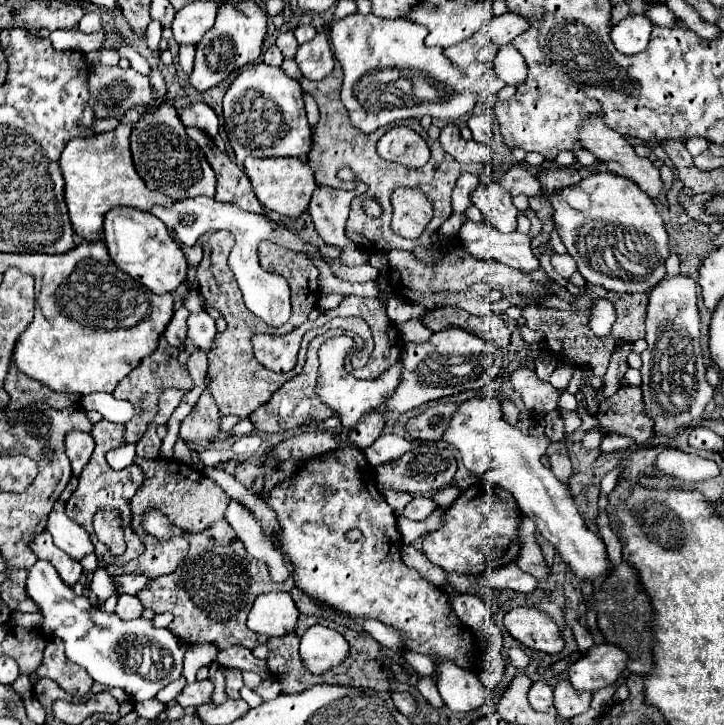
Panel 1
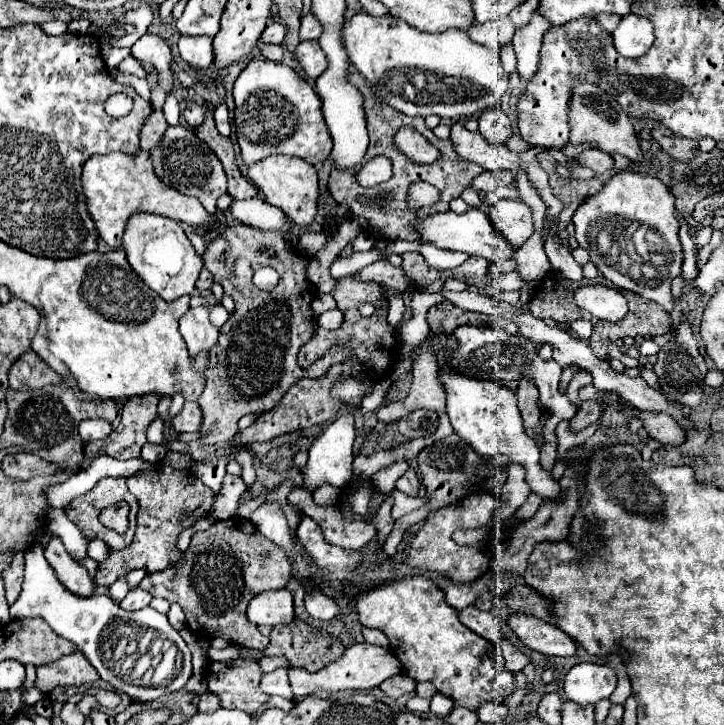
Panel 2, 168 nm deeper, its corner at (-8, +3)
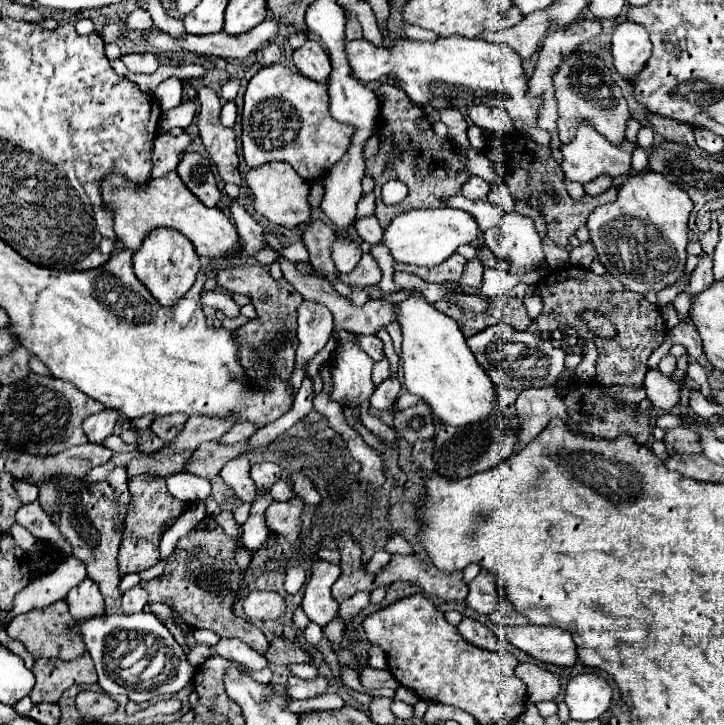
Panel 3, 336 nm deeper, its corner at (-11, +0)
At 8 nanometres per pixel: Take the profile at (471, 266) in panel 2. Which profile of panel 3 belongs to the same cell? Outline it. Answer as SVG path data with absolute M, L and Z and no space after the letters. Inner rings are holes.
M458 252L452 254L450 258L446 258L442 264L432 266L432 268L420 268L420 266L406 266L406 264L394 264L396 272L410 272L420 276L426 282L434 282L434 284L448 284L448 282L458 282L464 270L464 256L460 256Z

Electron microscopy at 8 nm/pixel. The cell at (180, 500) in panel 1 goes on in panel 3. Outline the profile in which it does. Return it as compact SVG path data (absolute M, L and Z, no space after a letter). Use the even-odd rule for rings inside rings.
M138 476L128 482L130 488L130 506L126 510L124 518L124 532L122 532L122 542L120 542L120 552L118 552L118 566L120 574L130 574L130 572L142 572L158 564L158 542L160 542L160 528L172 526L180 514L186 510L184 504L174 500L164 484L164 478L152 478L152 476Z

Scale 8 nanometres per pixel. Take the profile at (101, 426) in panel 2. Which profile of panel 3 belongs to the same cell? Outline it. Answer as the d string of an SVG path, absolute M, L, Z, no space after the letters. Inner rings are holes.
M104 408L104 410L88 416L84 420L84 432L86 432L88 440L94 444L102 444L102 440L114 432L118 418L120 418L120 412L110 410L110 408Z

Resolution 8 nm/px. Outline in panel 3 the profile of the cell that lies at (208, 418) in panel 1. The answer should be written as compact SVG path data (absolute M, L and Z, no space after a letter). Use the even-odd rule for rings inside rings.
M168 414L168 416L154 416L150 430L162 438L164 442L172 442L176 438L176 434L180 434L180 428L184 426L188 418L180 416L180 414Z

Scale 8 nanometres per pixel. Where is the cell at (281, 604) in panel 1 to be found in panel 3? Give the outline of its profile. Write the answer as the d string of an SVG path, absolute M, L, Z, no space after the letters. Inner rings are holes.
M252 590L244 598L244 614L250 620L278 620L284 608L284 598L276 592Z

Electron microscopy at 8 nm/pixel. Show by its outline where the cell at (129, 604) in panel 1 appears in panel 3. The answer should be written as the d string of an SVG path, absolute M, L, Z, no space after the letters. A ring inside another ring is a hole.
M134 586L134 588L130 588L130 590L126 590L122 594L122 608L124 608L126 614L142 612L142 608L146 606L146 602L148 602L148 594L140 586Z

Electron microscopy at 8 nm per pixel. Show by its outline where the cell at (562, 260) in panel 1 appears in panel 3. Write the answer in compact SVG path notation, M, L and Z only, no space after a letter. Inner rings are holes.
M592 242L582 244L580 248L574 248L570 252L570 262L578 268L590 268L590 264L596 260L596 250L592 246Z

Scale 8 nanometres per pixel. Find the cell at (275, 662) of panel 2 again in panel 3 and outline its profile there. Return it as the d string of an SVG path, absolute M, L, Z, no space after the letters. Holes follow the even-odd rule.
M292 664L292 666L288 666L288 670L294 674L294 676L298 676L298 678L304 678L304 680L312 680L312 678L316 678L316 668L314 666L310 666L310 664Z

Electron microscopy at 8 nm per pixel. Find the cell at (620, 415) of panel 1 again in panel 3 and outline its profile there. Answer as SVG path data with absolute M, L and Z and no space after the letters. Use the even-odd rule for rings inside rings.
M672 428L666 432L666 450L668 454L700 454L700 436L690 428Z

